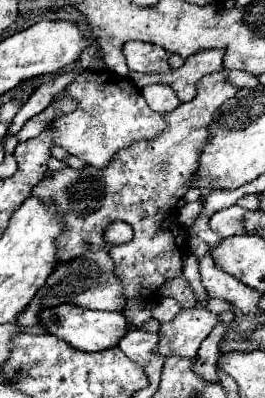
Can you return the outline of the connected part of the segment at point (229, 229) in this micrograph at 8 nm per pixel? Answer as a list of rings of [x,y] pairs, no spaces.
[[[230,206],[224,210],[218,210],[212,218],[210,218],[210,228],[220,236],[220,238],[228,238],[228,236],[236,236],[236,234],[244,234],[244,226],[242,226],[242,216],[244,216],[244,208],[240,206]]]

